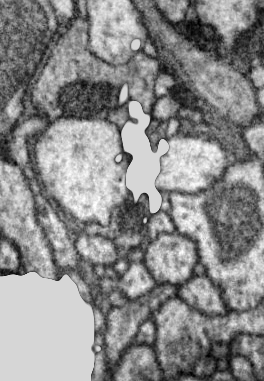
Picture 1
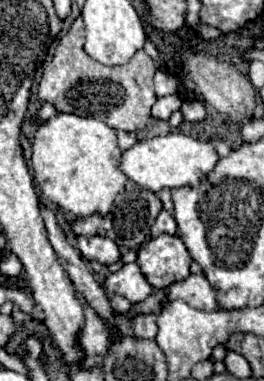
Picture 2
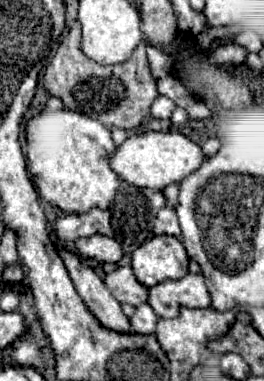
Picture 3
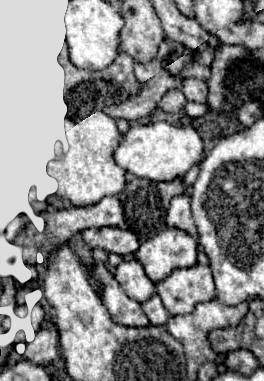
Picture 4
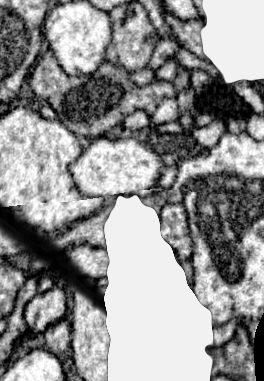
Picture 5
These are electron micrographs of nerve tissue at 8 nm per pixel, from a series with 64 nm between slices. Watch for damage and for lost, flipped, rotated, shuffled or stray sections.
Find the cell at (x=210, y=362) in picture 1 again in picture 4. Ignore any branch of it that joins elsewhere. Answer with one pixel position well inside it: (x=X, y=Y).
(x=207, y=373)

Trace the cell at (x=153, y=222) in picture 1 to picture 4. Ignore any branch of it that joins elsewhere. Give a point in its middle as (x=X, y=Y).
(x=179, y=215)

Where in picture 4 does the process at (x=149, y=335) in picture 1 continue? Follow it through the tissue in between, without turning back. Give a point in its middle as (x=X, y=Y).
(x=157, y=315)

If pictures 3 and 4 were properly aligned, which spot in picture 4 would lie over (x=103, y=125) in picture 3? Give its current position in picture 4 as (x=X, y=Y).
(x=115, y=118)

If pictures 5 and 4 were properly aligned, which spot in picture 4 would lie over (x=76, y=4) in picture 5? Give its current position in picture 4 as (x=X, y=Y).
(x=84, y=0)

